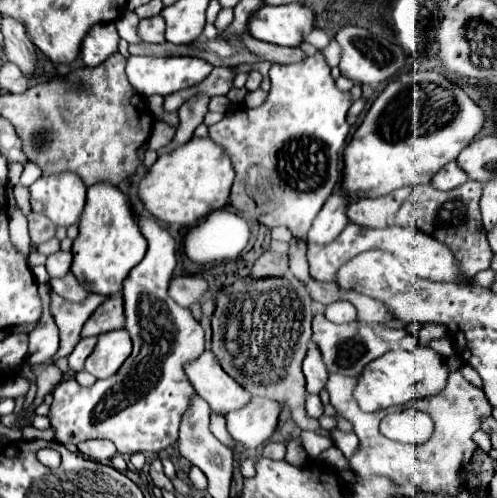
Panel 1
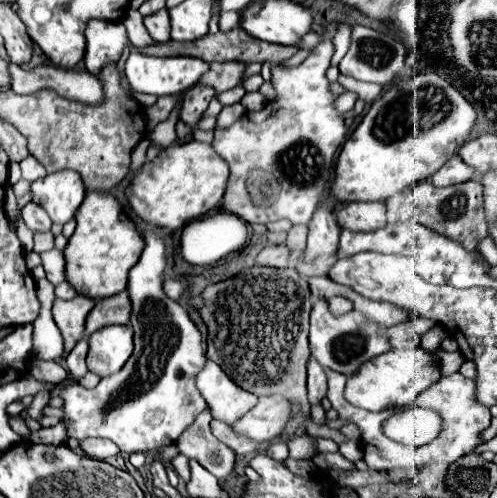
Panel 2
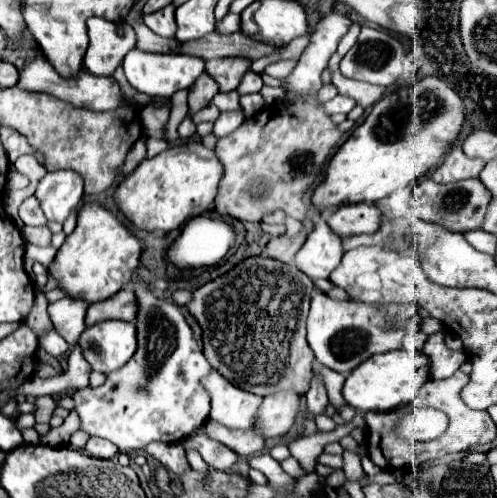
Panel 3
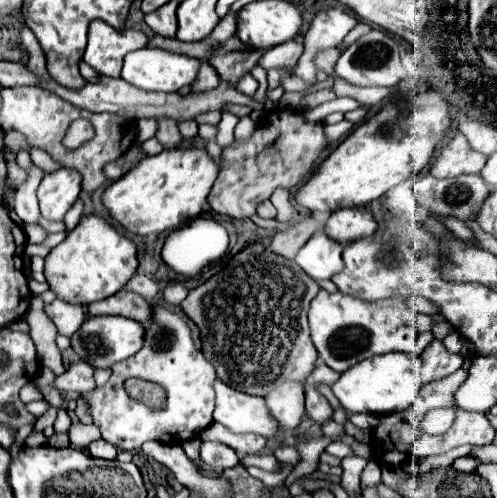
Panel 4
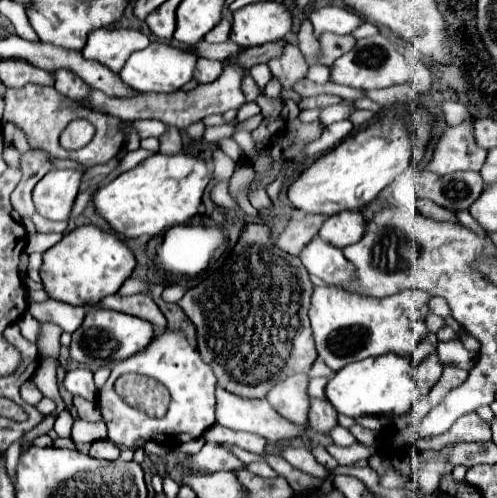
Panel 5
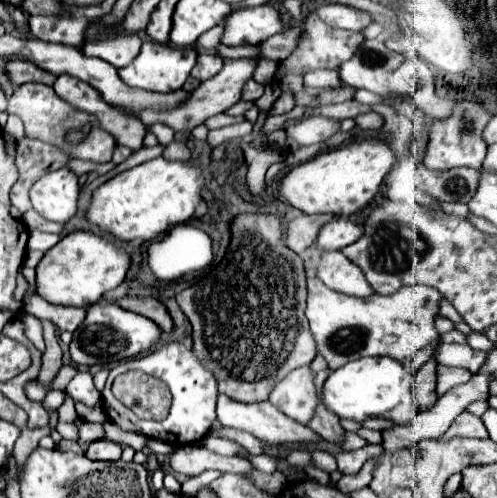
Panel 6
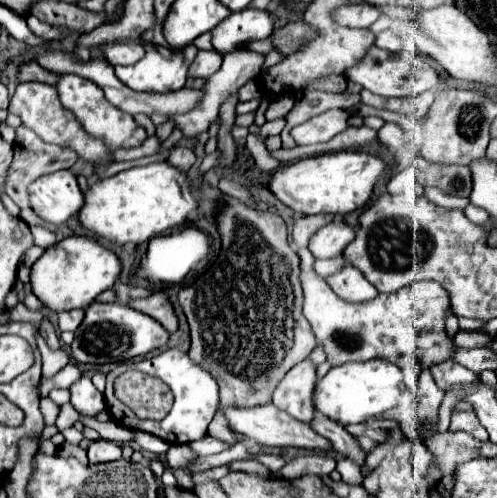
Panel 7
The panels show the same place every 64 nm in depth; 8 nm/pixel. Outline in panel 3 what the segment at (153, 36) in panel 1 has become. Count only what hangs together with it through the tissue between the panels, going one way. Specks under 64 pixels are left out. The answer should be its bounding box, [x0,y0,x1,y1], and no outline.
[144,6,176,38]

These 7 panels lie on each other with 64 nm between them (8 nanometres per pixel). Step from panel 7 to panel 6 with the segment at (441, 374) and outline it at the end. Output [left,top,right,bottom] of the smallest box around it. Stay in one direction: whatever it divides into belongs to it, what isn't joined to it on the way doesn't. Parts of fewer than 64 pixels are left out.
[436,366,472,396]

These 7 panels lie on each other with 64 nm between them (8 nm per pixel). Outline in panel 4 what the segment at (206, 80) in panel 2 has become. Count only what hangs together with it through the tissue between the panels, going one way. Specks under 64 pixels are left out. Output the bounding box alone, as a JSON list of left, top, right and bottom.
[208,50,264,84]

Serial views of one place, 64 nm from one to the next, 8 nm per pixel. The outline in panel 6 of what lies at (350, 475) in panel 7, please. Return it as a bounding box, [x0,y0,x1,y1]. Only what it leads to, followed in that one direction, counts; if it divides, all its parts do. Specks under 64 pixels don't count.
[334,444,384,474]

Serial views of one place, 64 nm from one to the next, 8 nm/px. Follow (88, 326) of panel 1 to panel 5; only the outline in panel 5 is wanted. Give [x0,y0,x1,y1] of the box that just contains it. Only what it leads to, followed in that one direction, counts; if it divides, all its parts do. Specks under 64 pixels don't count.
[98,294,166,328]

